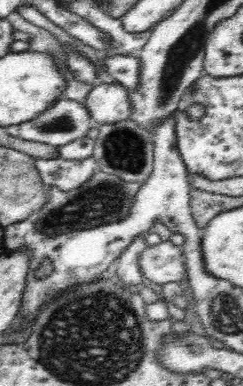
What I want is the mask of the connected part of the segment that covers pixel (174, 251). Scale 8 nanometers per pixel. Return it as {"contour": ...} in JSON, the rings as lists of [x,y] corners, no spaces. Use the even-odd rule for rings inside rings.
{"contour":[[[171,241],[148,245],[138,257],[143,278],[156,284],[178,283],[187,275],[183,250]]]}

